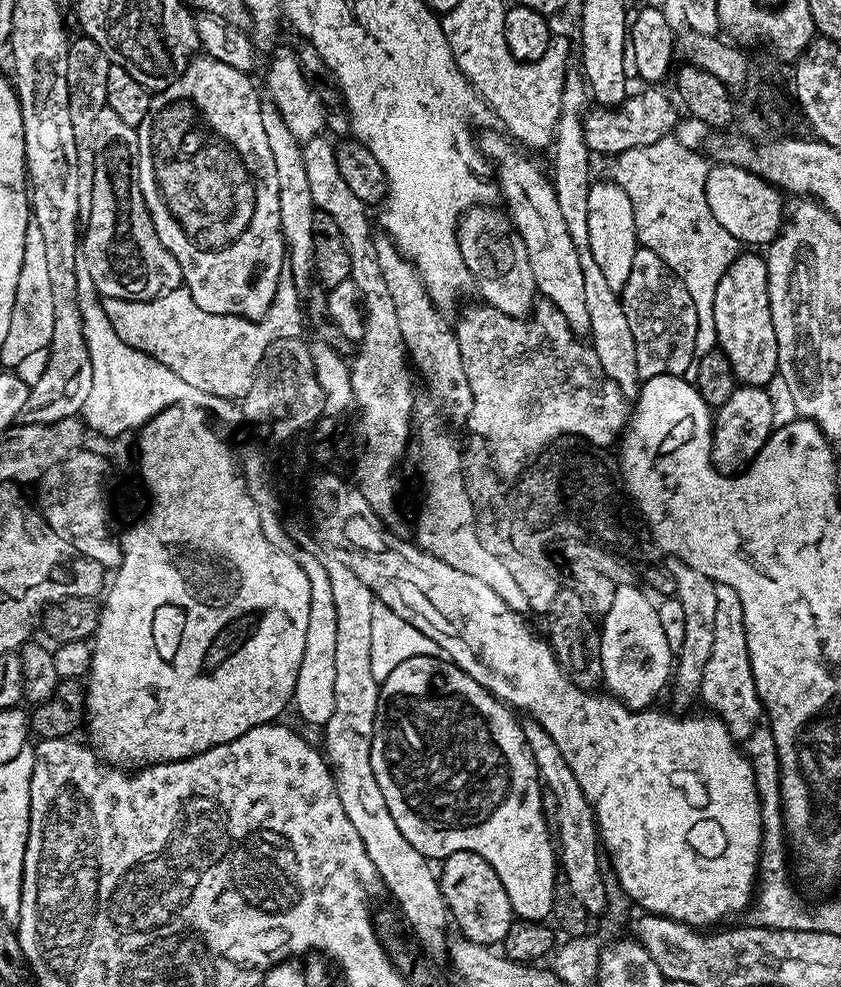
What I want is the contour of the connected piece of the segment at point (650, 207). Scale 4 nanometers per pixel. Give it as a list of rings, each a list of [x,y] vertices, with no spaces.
[[[669,134],[658,142],[650,142],[650,146],[638,146],[634,150],[626,150],[611,161],[611,179],[622,190],[626,190],[626,198],[630,198],[630,206],[634,206],[634,226],[639,247],[654,250],[662,262],[690,290],[690,298],[694,298],[694,311],[698,313],[698,334],[694,338],[694,354],[700,357],[700,348],[704,354],[710,354],[717,347],[714,330],[714,290],[718,290],[718,282],[722,282],[722,274],[741,255],[742,245],[734,238],[734,234],[726,234],[722,226],[718,226],[718,218],[710,214],[710,206],[706,202],[706,178],[710,167],[709,161],[695,147],[675,140]]]

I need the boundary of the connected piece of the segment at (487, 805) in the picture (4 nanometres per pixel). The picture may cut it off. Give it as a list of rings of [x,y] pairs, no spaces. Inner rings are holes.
[[[439,655],[408,658],[391,671],[390,676],[380,685],[378,710],[374,718],[374,738],[370,742],[370,766],[374,768],[374,778],[378,778],[378,786],[382,789],[382,798],[386,798],[386,806],[390,806],[390,818],[398,822],[398,830],[423,856],[433,861],[443,861],[445,856],[455,852],[473,852],[486,862],[498,874],[506,894],[510,898],[513,913],[521,920],[547,921],[552,915],[552,903],[558,891],[558,852],[550,835],[550,824],[544,821],[544,808],[540,805],[542,781],[536,770],[532,751],[524,737],[521,721],[516,721],[513,709],[500,703],[487,692],[474,678],[470,678],[462,669]]]

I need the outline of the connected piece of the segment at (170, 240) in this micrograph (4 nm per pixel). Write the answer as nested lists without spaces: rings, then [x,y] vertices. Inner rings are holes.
[[[206,54],[193,58],[184,65],[173,84],[159,89],[152,97],[150,113],[154,114],[154,120],[156,116],[156,145],[148,149],[147,127],[137,128],[136,133],[140,147],[140,189],[144,195],[150,218],[154,222],[156,239],[160,240],[162,246],[166,246],[166,250],[170,250],[170,254],[174,254],[174,258],[180,263],[180,278],[183,287],[187,288],[194,302],[198,302],[202,310],[206,310],[206,314],[241,316],[243,320],[259,322],[268,315],[272,300],[276,296],[276,287],[286,268],[286,249],[282,234],[282,214],[278,204],[278,170],[274,170],[274,154],[270,154],[270,142],[266,142],[266,130],[262,130],[262,114],[260,113],[262,96],[256,93],[252,78],[249,73],[234,70],[234,66],[226,66],[226,62],[212,60]],[[200,200],[205,200],[204,212],[208,215],[208,220],[199,220],[196,217],[200,212]]]

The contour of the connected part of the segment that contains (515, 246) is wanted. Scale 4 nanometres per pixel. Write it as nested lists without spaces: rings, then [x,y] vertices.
[[[476,205],[461,216],[457,236],[463,261],[483,303],[508,317],[525,319],[530,316],[538,296],[534,272],[525,243],[511,219],[501,209],[498,211],[491,205]]]

